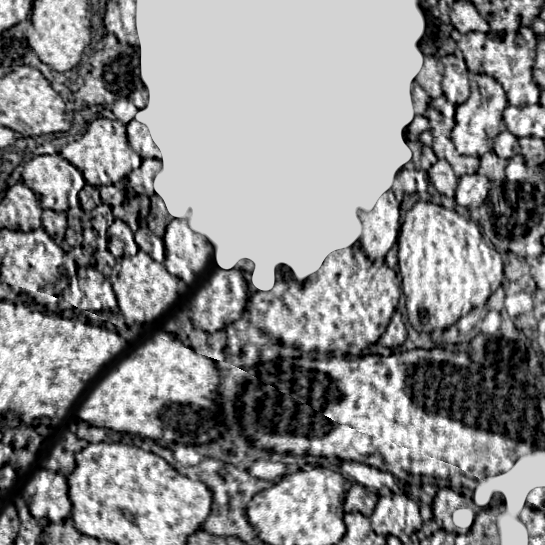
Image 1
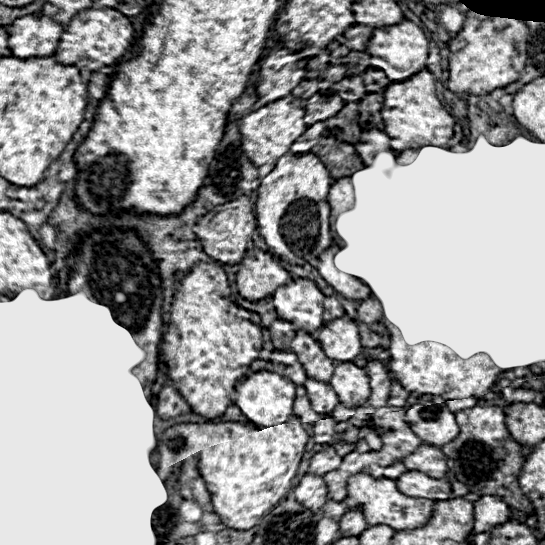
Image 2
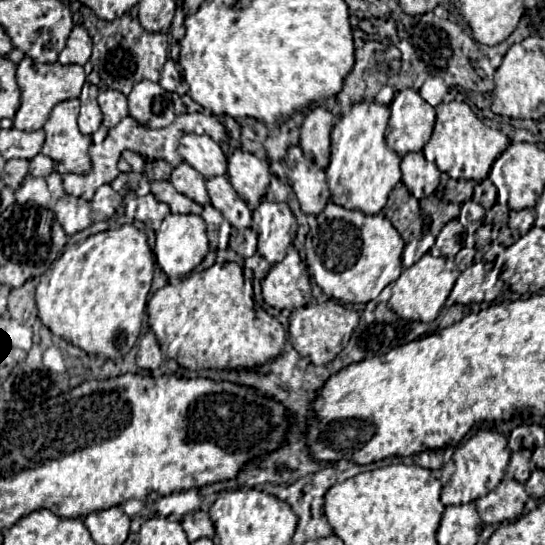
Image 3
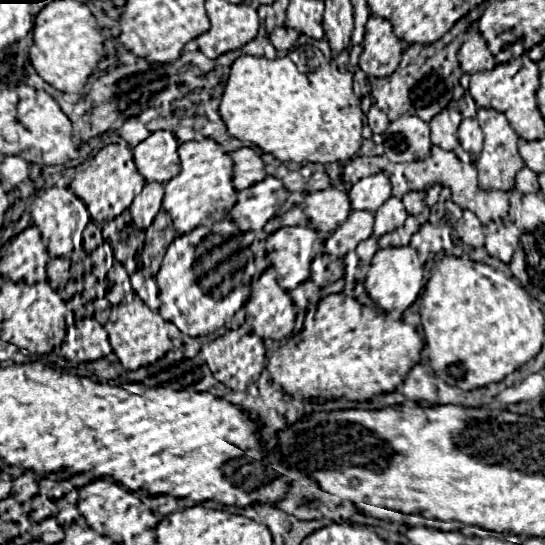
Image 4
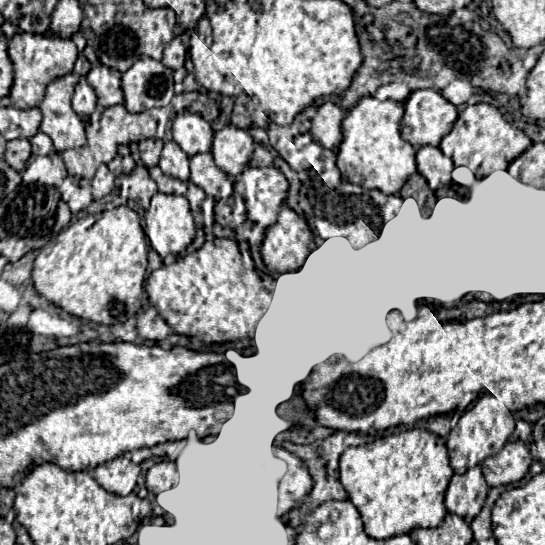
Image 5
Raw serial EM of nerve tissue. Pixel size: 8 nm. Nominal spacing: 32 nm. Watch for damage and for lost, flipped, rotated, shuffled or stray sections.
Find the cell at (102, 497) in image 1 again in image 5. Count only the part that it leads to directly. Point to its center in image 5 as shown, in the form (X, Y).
(400, 484)

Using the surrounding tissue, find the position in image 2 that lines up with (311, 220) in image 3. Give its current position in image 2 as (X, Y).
(315, 263)

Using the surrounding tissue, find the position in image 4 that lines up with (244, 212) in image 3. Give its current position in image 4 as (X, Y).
(331, 240)

